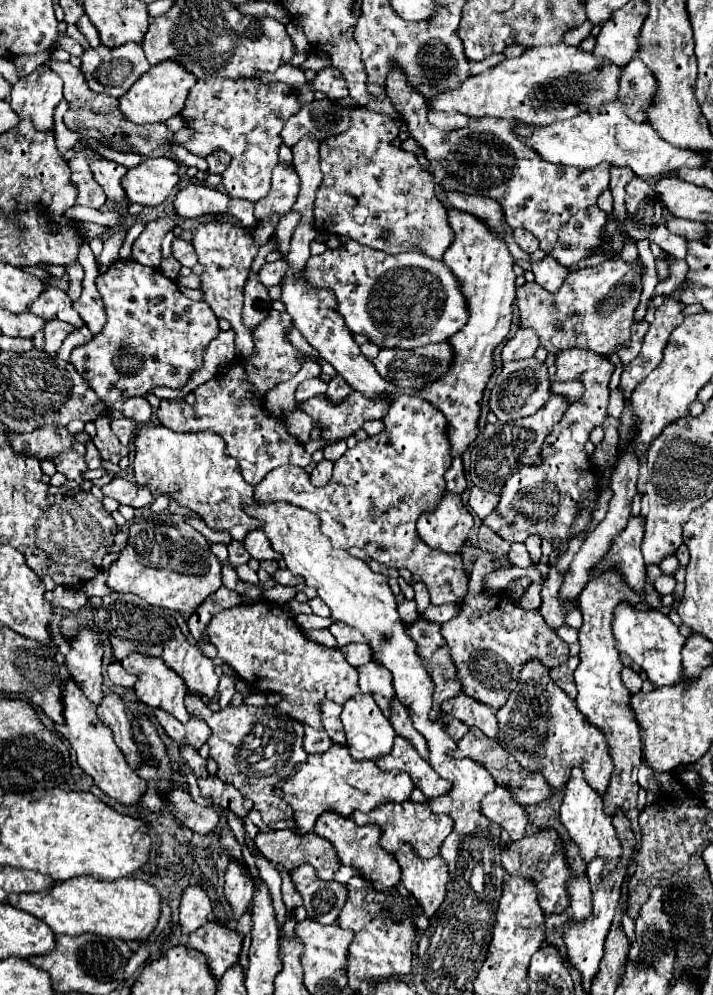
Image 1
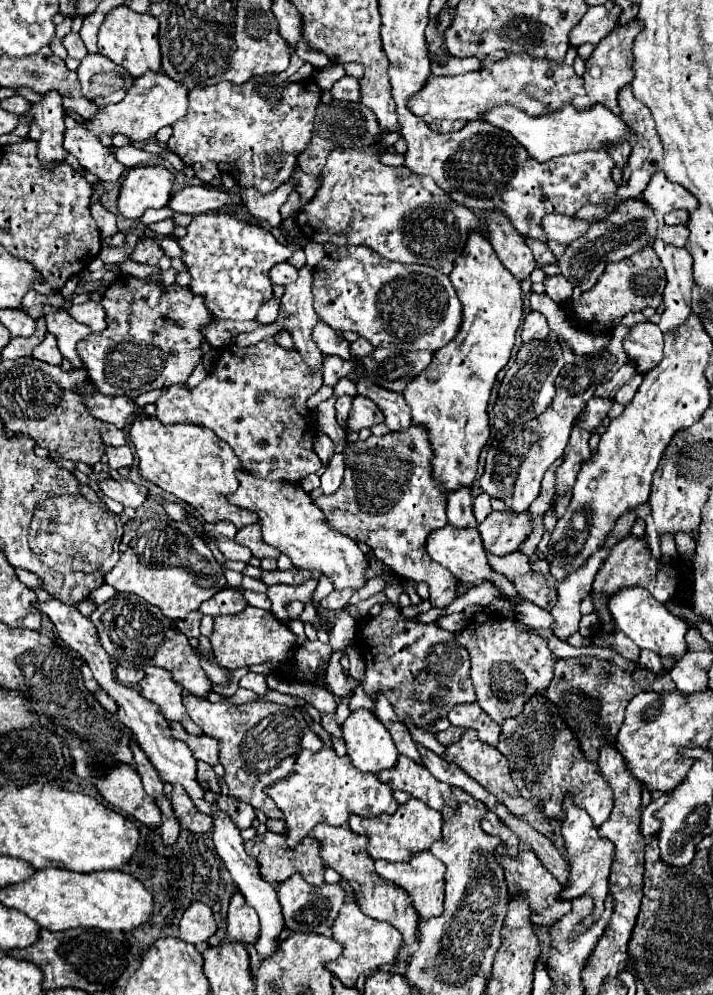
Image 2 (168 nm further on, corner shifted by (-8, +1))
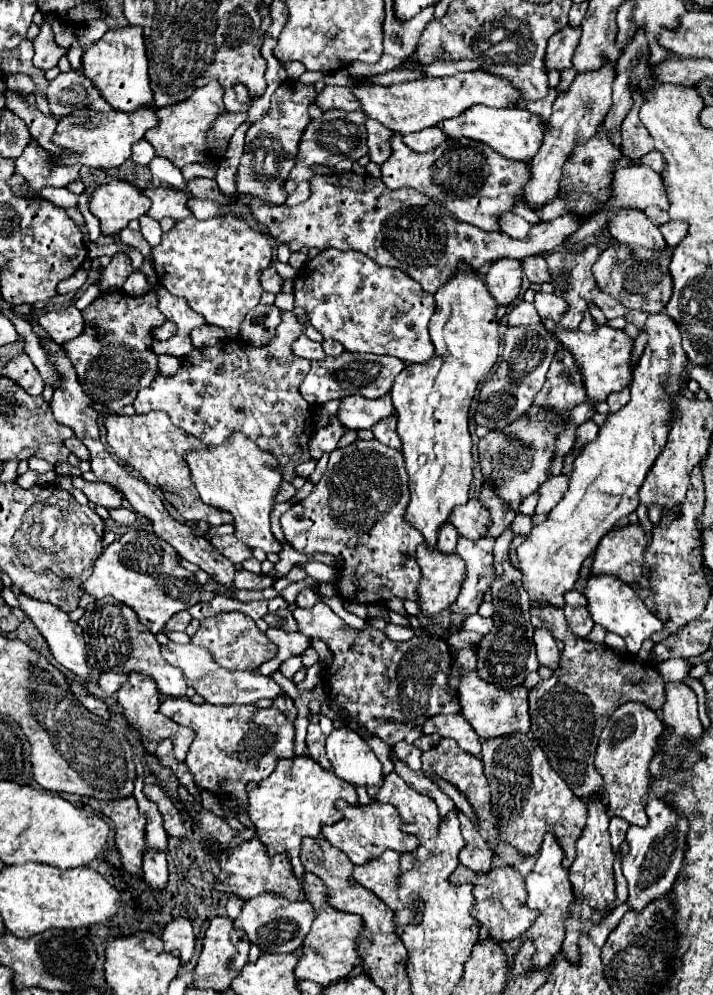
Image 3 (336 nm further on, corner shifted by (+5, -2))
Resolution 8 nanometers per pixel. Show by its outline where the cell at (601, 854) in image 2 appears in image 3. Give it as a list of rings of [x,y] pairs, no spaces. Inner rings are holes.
[[[552,832],[544,838],[544,844],[540,848],[540,856],[532,868],[532,872],[526,876],[526,892],[528,900],[526,906],[532,910],[538,910],[538,918],[534,924],[520,936],[522,942],[530,940],[536,946],[536,952],[532,956],[532,966],[534,970],[542,970],[552,962],[552,956],[560,952],[560,946],[564,942],[564,920],[568,918],[568,908],[574,902],[572,898],[572,886],[568,884],[568,870],[562,866],[562,856],[560,844],[556,844],[556,838]]]

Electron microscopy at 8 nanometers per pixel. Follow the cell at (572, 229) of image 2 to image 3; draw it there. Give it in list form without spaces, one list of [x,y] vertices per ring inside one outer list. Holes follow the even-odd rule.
[[[502,212],[498,216],[498,224],[500,224],[500,230],[512,238],[524,238],[524,234],[528,234],[528,228],[532,226],[530,222],[518,218],[516,214],[512,212]]]

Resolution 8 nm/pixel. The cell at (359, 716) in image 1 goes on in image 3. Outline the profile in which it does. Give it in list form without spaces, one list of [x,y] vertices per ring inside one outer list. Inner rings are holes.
[[[338,728],[326,740],[332,772],[352,786],[380,786],[382,764],[366,740],[352,728]]]

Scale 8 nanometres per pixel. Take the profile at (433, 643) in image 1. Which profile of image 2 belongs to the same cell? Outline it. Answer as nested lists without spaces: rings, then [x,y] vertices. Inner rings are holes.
[[[389,601],[383,605],[383,611],[373,617],[367,625],[361,629],[361,639],[365,645],[359,645],[359,651],[365,659],[365,679],[363,687],[365,693],[373,699],[373,693],[385,693],[389,701],[393,703],[393,709],[401,721],[405,715],[413,715],[413,721],[433,733],[439,733],[447,729],[451,723],[447,719],[447,713],[453,705],[459,703],[473,703],[475,691],[469,677],[469,655],[463,649],[459,641],[455,641],[455,635],[451,631],[441,629],[437,623],[419,623],[419,621],[405,621],[397,615],[397,607]]]

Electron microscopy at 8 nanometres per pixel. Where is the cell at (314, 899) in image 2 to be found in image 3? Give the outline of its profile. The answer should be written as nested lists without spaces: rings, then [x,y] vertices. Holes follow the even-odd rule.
[[[256,896],[248,902],[244,902],[240,916],[234,920],[234,928],[242,930],[250,944],[258,944],[262,954],[282,954],[282,952],[296,952],[304,940],[304,934],[308,934],[312,922],[314,922],[314,908],[306,900],[284,900],[282,896]]]

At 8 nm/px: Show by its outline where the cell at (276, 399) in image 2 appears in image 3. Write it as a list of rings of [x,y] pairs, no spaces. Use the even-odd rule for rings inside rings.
[[[282,312],[282,322],[276,328],[276,336],[266,346],[250,346],[242,340],[230,340],[224,338],[216,342],[214,346],[194,348],[184,358],[180,358],[180,370],[172,376],[158,374],[156,380],[148,388],[142,388],[134,400],[134,410],[138,414],[146,414],[150,410],[162,410],[170,416],[170,420],[184,428],[188,434],[200,438],[204,444],[216,446],[222,444],[234,430],[244,432],[252,442],[256,442],[262,450],[270,452],[278,460],[278,468],[282,472],[282,478],[290,482],[294,478],[294,468],[306,460],[310,460],[308,454],[308,440],[314,432],[314,420],[310,406],[302,400],[298,386],[300,380],[308,374],[310,362],[304,358],[298,358],[292,354],[292,342],[304,334],[304,324],[292,314]]]

